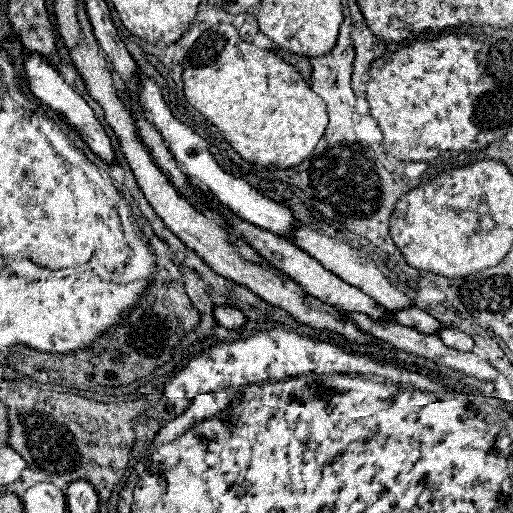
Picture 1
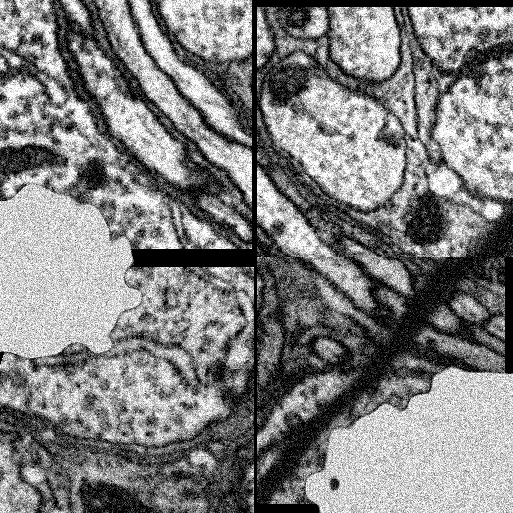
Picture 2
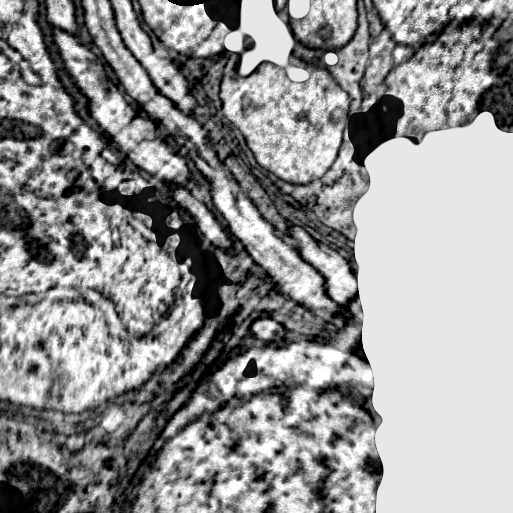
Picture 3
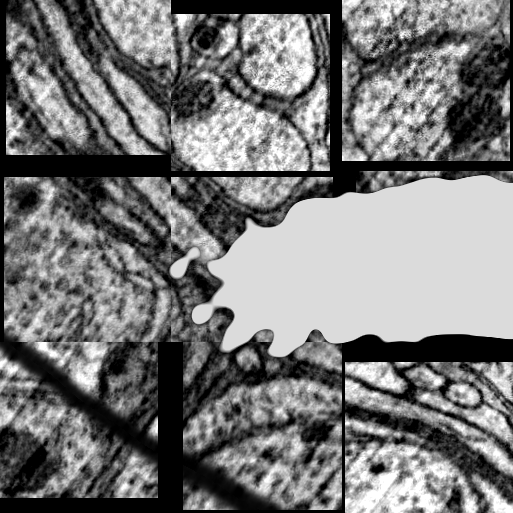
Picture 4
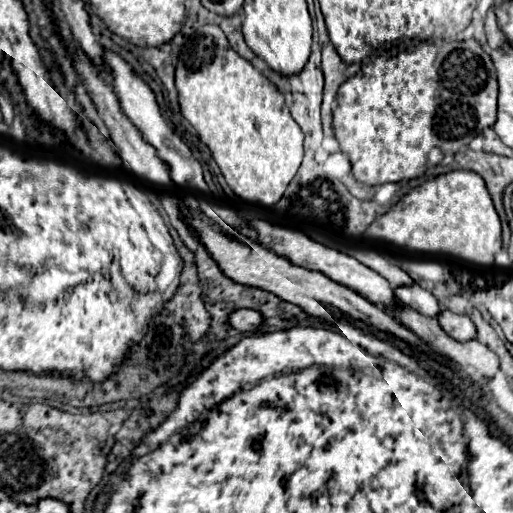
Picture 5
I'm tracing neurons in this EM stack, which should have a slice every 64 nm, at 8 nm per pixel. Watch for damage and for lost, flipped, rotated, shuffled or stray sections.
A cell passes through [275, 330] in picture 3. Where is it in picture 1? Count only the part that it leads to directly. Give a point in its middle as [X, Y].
[232, 319]

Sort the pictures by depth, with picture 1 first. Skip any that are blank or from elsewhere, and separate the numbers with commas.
1, 5, 4, 2, 3

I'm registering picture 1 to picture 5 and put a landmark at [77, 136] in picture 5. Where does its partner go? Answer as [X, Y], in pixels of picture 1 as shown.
[77, 87]

